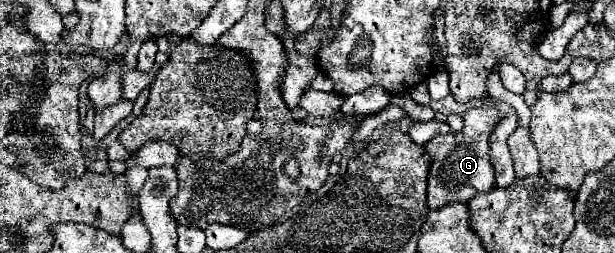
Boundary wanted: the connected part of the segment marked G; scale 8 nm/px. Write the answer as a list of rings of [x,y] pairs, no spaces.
[[[491,102],[473,104],[465,114],[465,126],[461,132],[449,132],[437,136],[425,144],[425,154],[431,156],[427,176],[427,208],[439,208],[445,204],[467,202],[477,192],[489,192],[495,186],[495,168],[489,160],[489,136],[501,122],[501,110]]]

